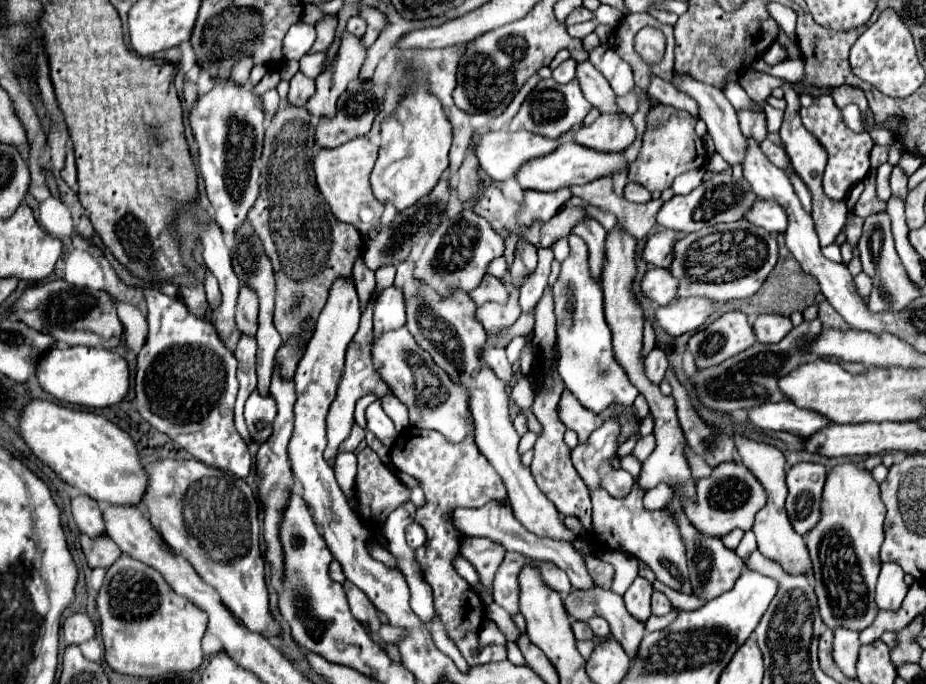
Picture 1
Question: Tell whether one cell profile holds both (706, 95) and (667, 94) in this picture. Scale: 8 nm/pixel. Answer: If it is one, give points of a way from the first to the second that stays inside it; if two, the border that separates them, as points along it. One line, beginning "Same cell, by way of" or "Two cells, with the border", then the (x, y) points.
Two cells, with the border (671, 83), (680, 92), (688, 94), (688, 96), (691, 96), (694, 100), (697, 100), (699, 108), (699, 119)

